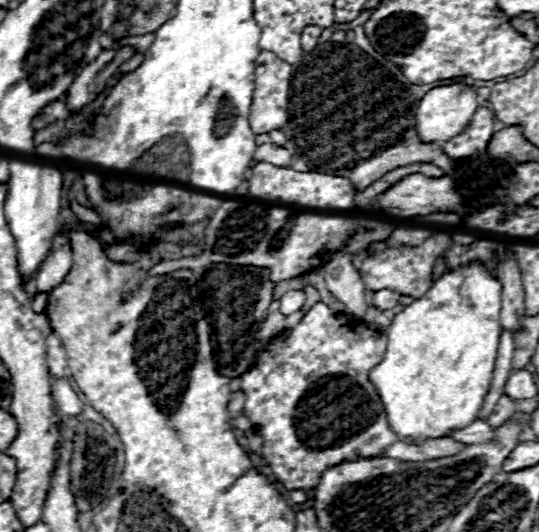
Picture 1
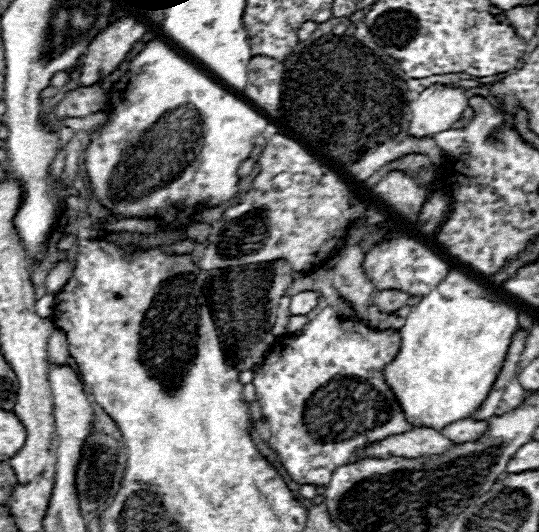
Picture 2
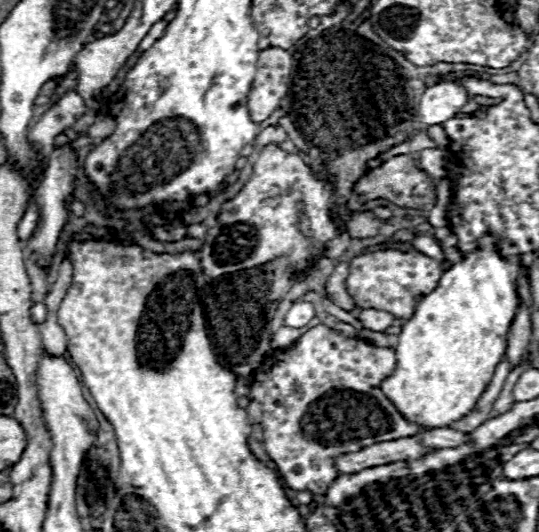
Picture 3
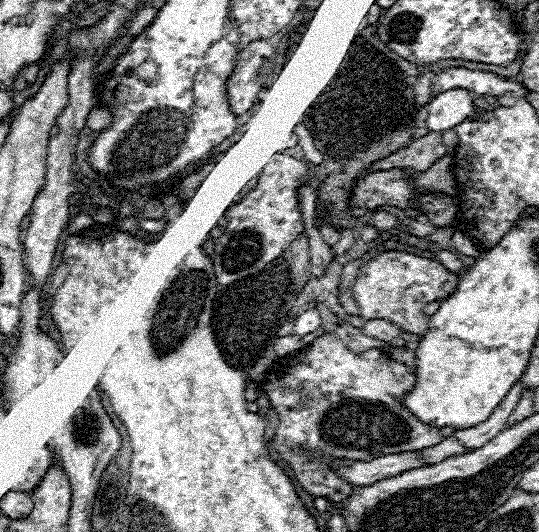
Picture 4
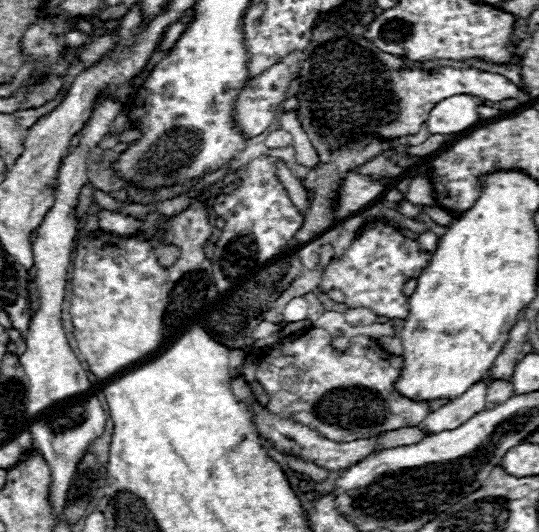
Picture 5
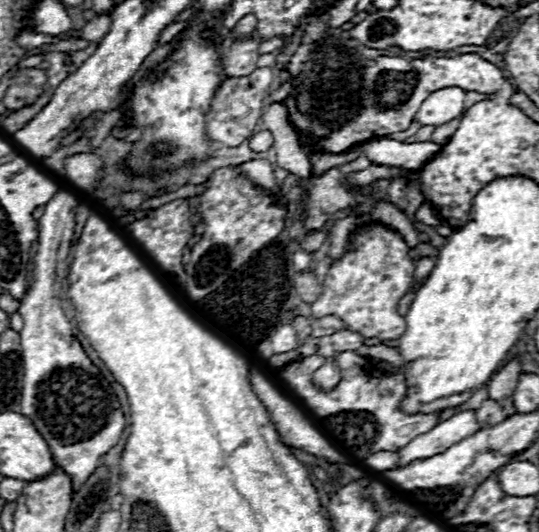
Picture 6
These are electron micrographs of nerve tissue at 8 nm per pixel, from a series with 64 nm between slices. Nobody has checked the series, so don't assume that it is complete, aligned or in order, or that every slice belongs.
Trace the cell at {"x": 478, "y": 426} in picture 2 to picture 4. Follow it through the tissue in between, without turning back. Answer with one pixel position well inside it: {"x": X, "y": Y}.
{"x": 447, "y": 449}

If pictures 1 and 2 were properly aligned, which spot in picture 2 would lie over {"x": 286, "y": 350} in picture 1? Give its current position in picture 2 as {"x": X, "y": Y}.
{"x": 292, "y": 349}

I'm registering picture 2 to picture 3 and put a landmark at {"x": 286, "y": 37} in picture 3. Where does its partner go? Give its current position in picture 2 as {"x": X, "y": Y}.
{"x": 278, "y": 48}

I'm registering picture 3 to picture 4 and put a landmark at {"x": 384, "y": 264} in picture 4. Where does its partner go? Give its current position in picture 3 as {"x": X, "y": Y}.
{"x": 374, "y": 257}

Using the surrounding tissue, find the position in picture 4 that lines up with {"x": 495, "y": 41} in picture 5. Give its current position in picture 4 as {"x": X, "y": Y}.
{"x": 491, "y": 34}

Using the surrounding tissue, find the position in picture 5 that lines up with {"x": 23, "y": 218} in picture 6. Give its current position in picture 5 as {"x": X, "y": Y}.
{"x": 18, "y": 241}

